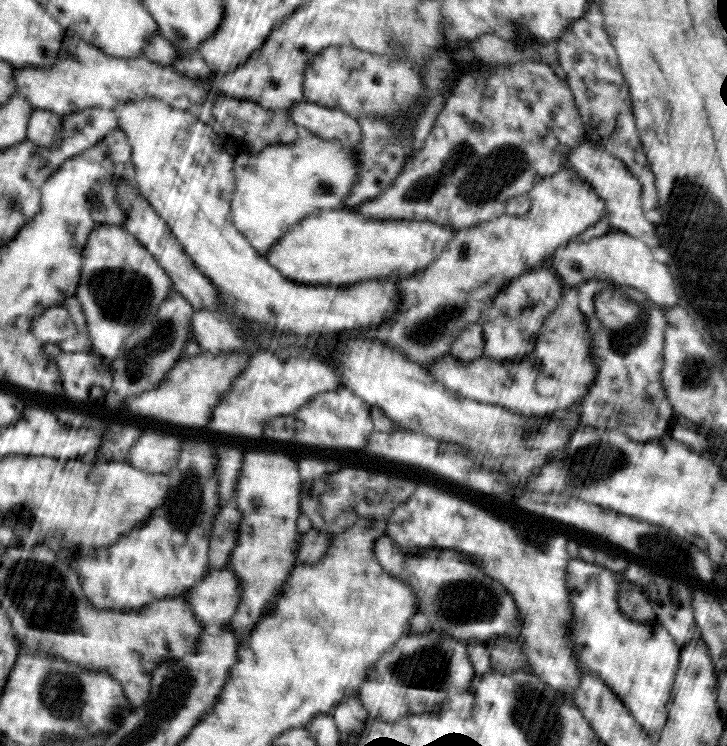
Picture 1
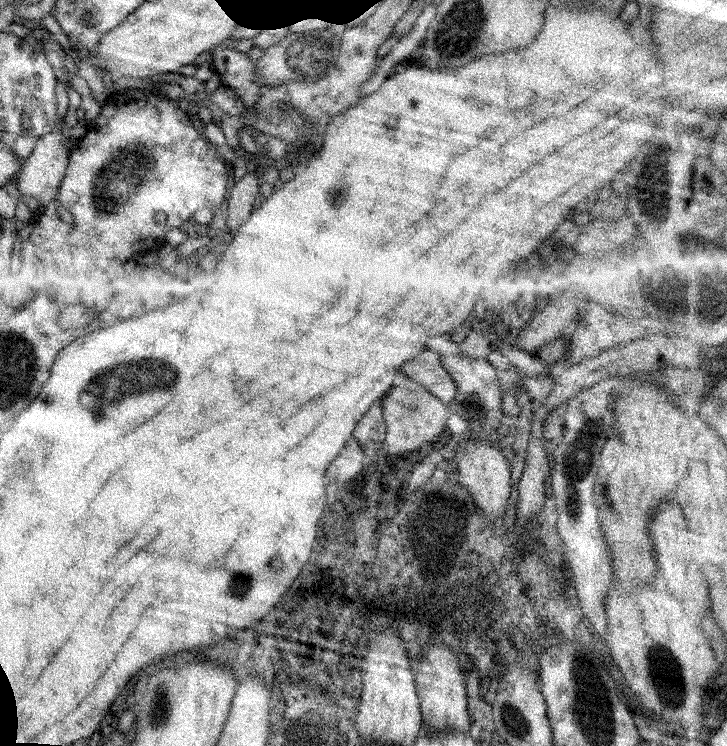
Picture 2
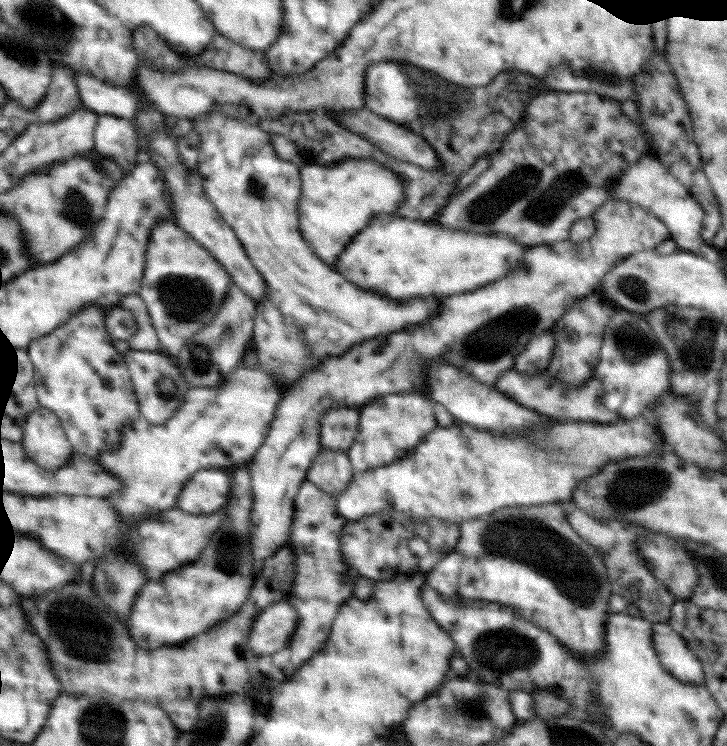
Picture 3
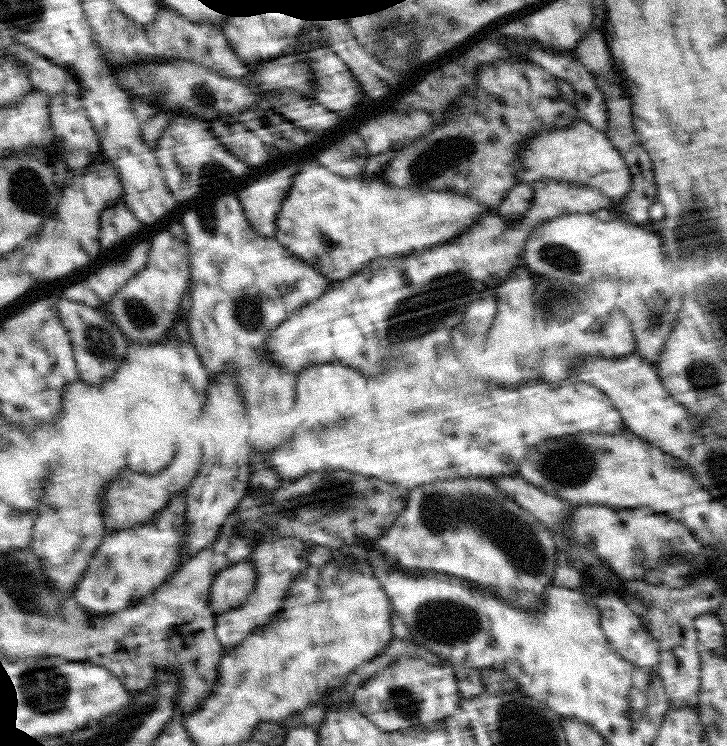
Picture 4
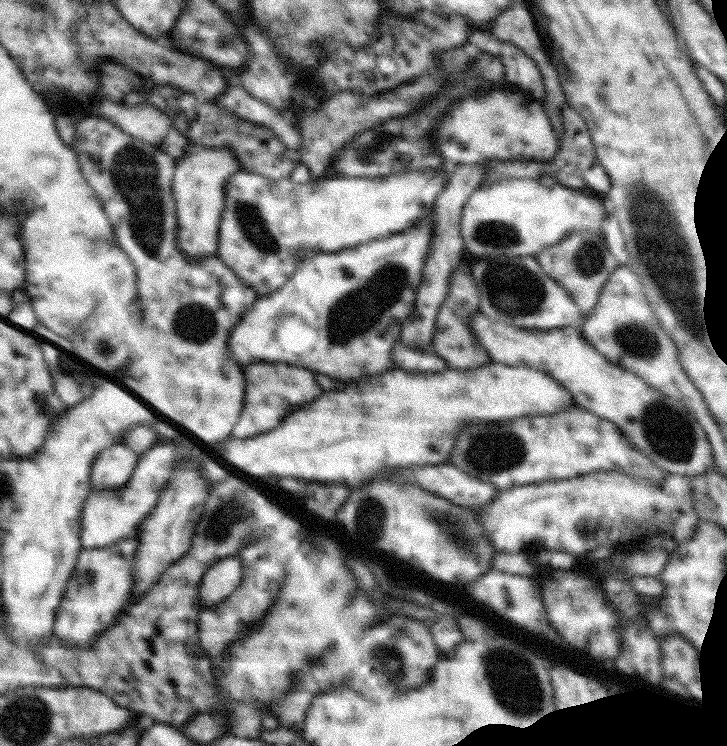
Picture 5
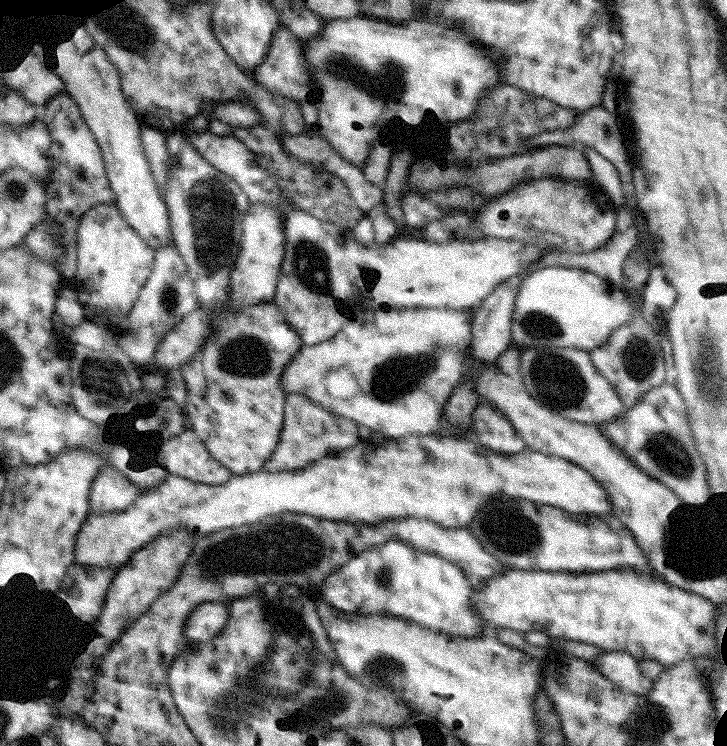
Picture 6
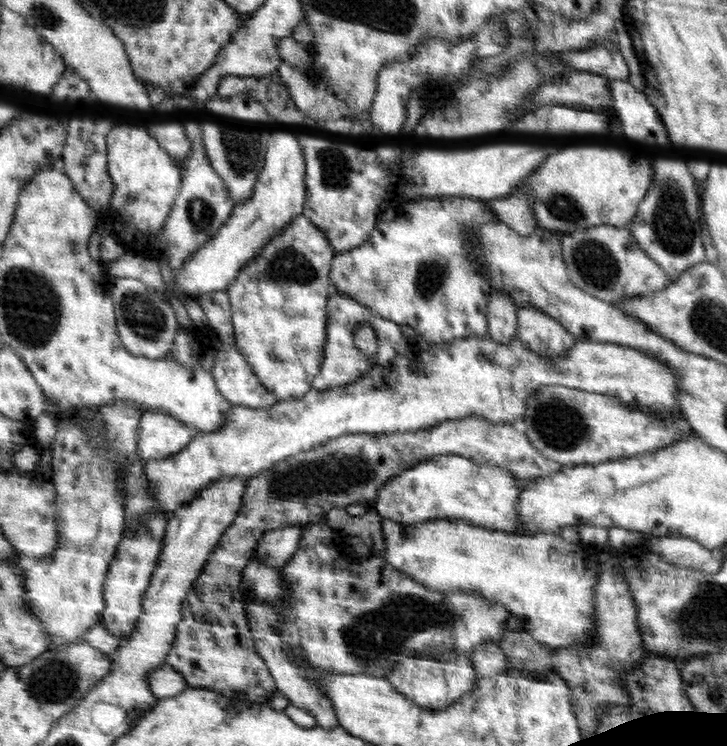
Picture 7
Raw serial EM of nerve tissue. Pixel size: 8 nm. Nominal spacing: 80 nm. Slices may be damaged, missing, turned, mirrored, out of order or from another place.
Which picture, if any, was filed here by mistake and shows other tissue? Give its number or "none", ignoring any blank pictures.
2

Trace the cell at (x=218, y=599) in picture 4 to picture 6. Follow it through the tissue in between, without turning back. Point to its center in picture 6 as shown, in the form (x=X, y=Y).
(x=209, y=621)

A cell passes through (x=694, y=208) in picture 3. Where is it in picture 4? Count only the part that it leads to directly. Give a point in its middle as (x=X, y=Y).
(x=580, y=153)

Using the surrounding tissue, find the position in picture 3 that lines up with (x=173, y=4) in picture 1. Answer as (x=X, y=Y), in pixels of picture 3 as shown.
(x=244, y=16)

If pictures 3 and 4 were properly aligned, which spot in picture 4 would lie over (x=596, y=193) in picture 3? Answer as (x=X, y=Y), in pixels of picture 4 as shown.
(x=533, y=162)

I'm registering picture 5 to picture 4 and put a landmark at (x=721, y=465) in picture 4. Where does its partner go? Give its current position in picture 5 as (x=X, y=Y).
(x=663, y=422)

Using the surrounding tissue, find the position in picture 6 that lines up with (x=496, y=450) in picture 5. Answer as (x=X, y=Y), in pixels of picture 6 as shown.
(x=520, y=531)

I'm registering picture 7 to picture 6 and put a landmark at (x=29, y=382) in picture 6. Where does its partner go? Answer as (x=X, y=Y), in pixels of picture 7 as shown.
(x=72, y=325)

